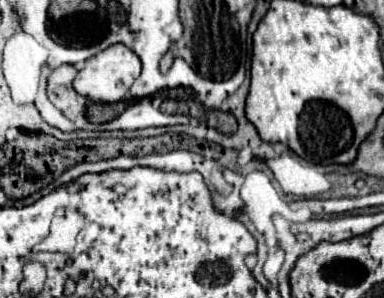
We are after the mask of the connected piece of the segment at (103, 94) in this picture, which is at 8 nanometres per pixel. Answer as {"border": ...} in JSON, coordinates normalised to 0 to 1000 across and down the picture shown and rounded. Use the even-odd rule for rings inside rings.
{"border":[[[299,144],[284,164],[273,164],[268,178],[253,178],[247,191],[221,205],[221,225],[201,245],[190,292],[206,319],[232,326],[237,339],[263,339],[263,346],[299,346],[326,332],[326,319],[336,312],[346,272],[362,258],[367,245],[367,205],[362,191],[320,144]]]}

